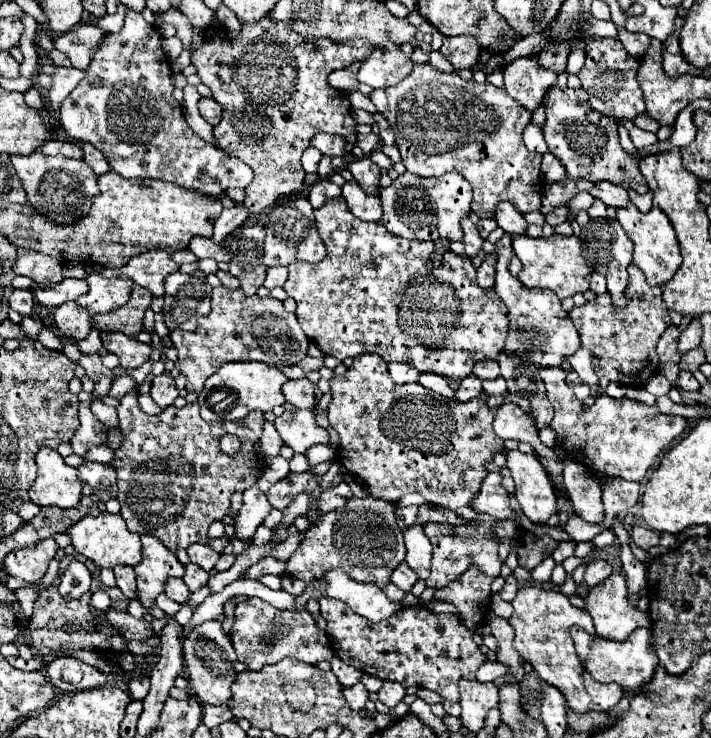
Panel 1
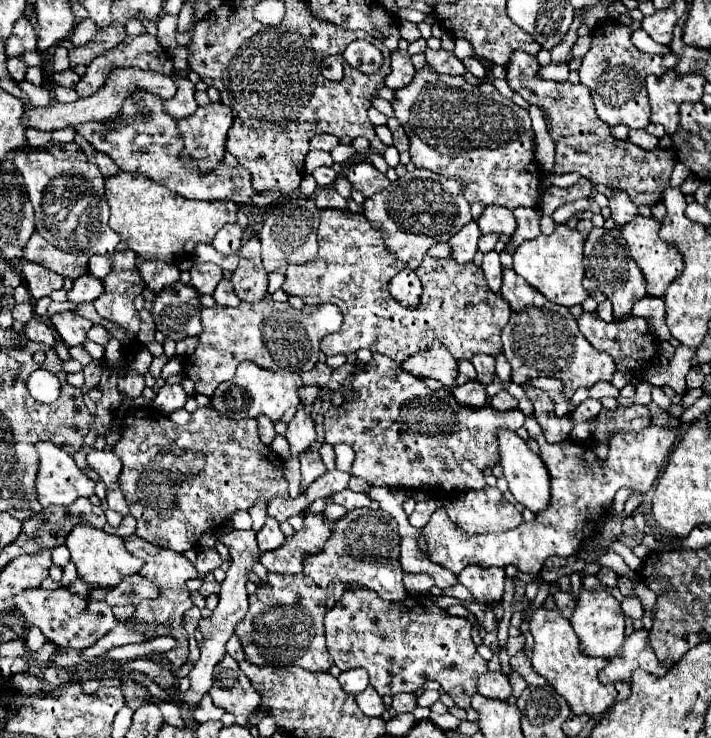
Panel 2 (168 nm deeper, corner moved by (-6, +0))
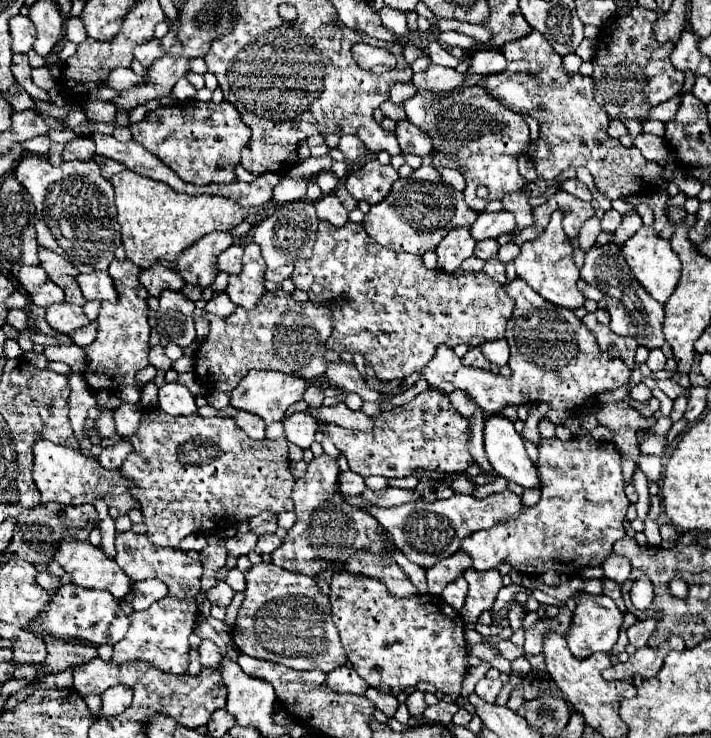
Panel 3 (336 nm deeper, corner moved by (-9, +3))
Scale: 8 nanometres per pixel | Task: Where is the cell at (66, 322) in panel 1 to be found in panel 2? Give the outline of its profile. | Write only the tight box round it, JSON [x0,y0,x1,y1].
[51,311,93,347]

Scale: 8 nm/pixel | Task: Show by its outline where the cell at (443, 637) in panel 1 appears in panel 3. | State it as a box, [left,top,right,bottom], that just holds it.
[330,572,470,700]

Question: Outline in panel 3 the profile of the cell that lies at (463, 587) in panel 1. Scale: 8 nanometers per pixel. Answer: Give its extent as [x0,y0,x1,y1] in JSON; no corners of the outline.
[460,568,502,629]

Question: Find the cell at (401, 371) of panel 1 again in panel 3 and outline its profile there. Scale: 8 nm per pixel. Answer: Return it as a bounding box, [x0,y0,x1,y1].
[422,278,630,412]

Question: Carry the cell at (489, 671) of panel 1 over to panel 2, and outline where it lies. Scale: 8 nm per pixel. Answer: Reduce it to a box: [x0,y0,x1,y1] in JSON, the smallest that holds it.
[477,673,511,699]

